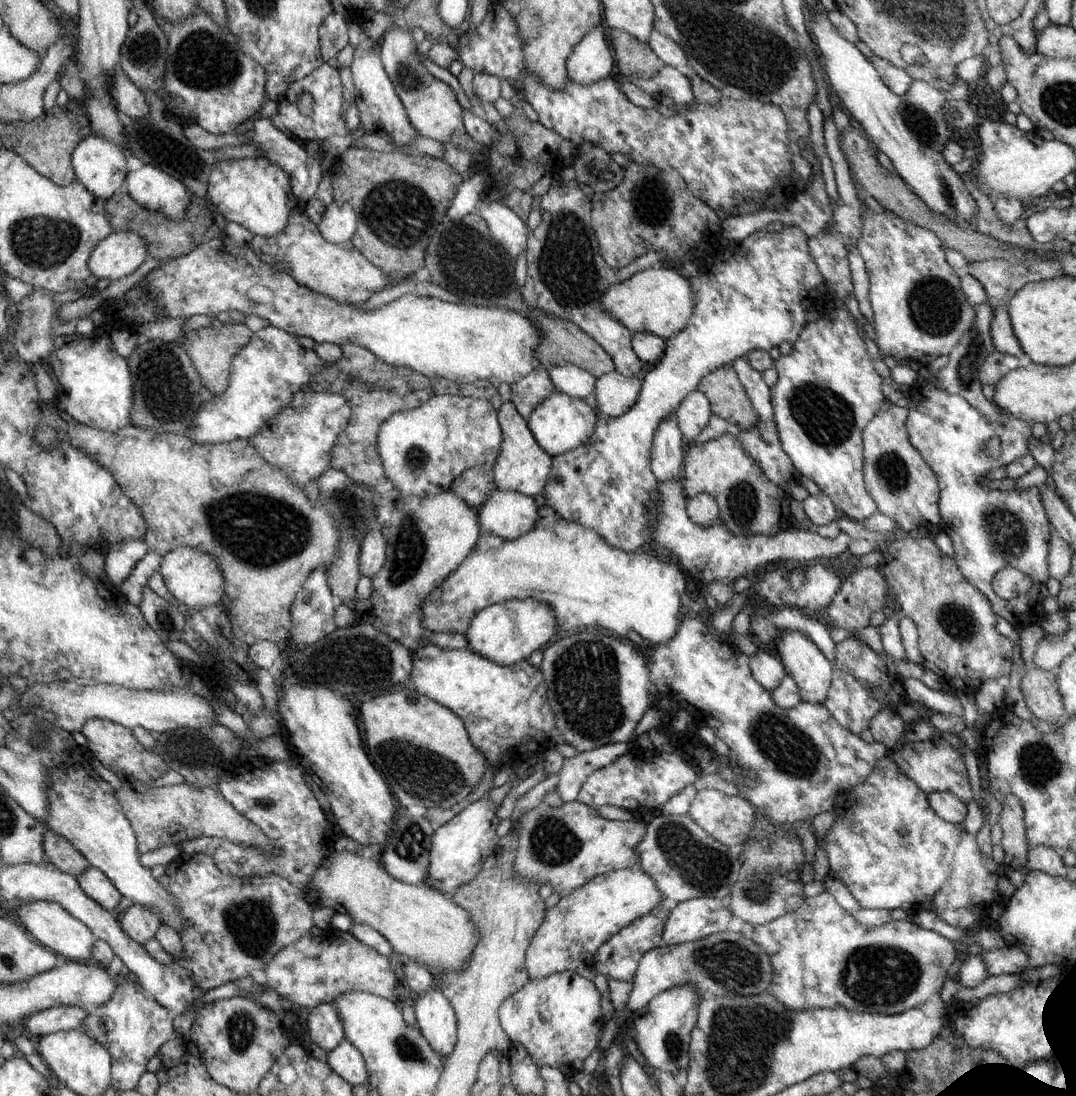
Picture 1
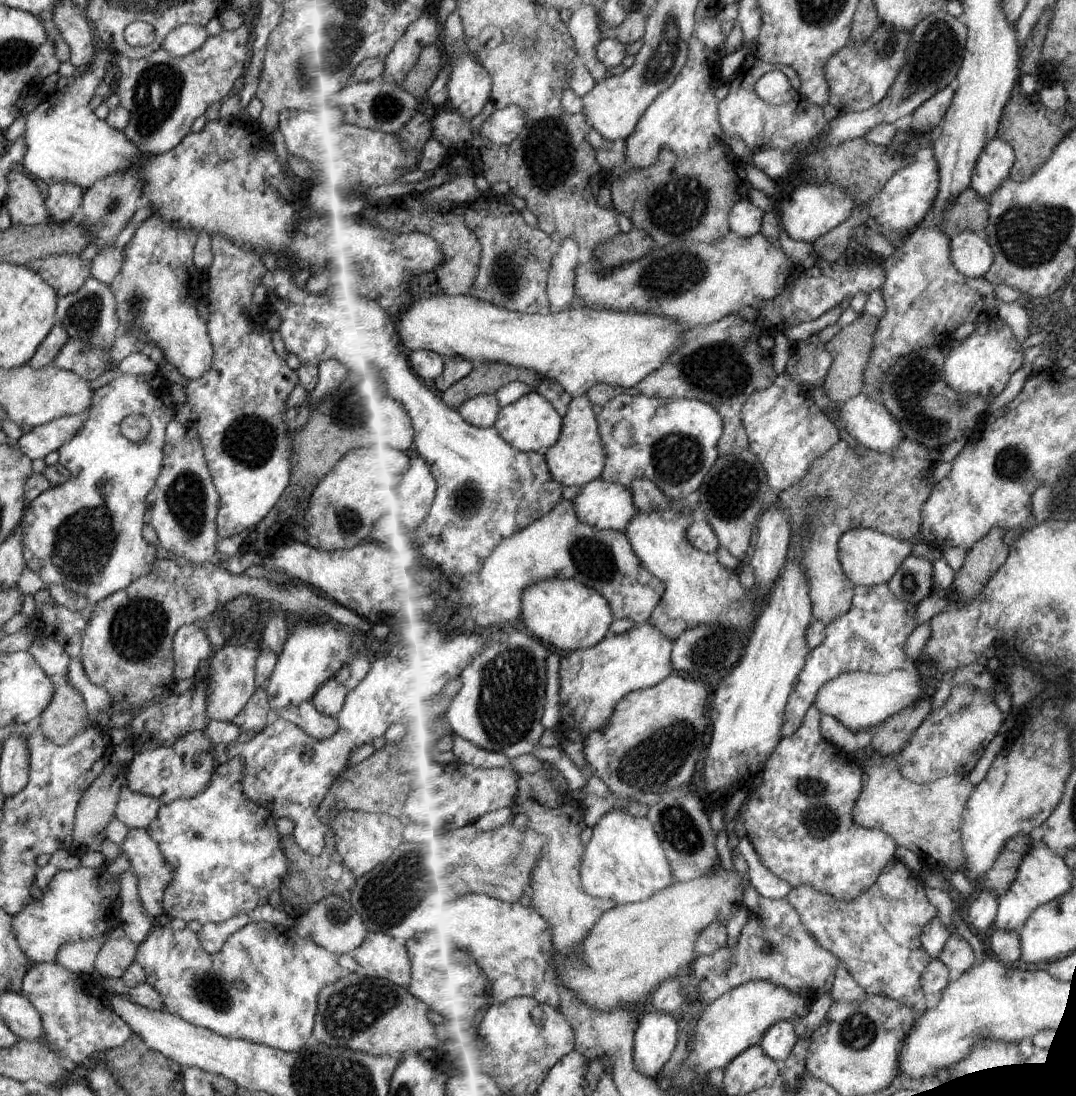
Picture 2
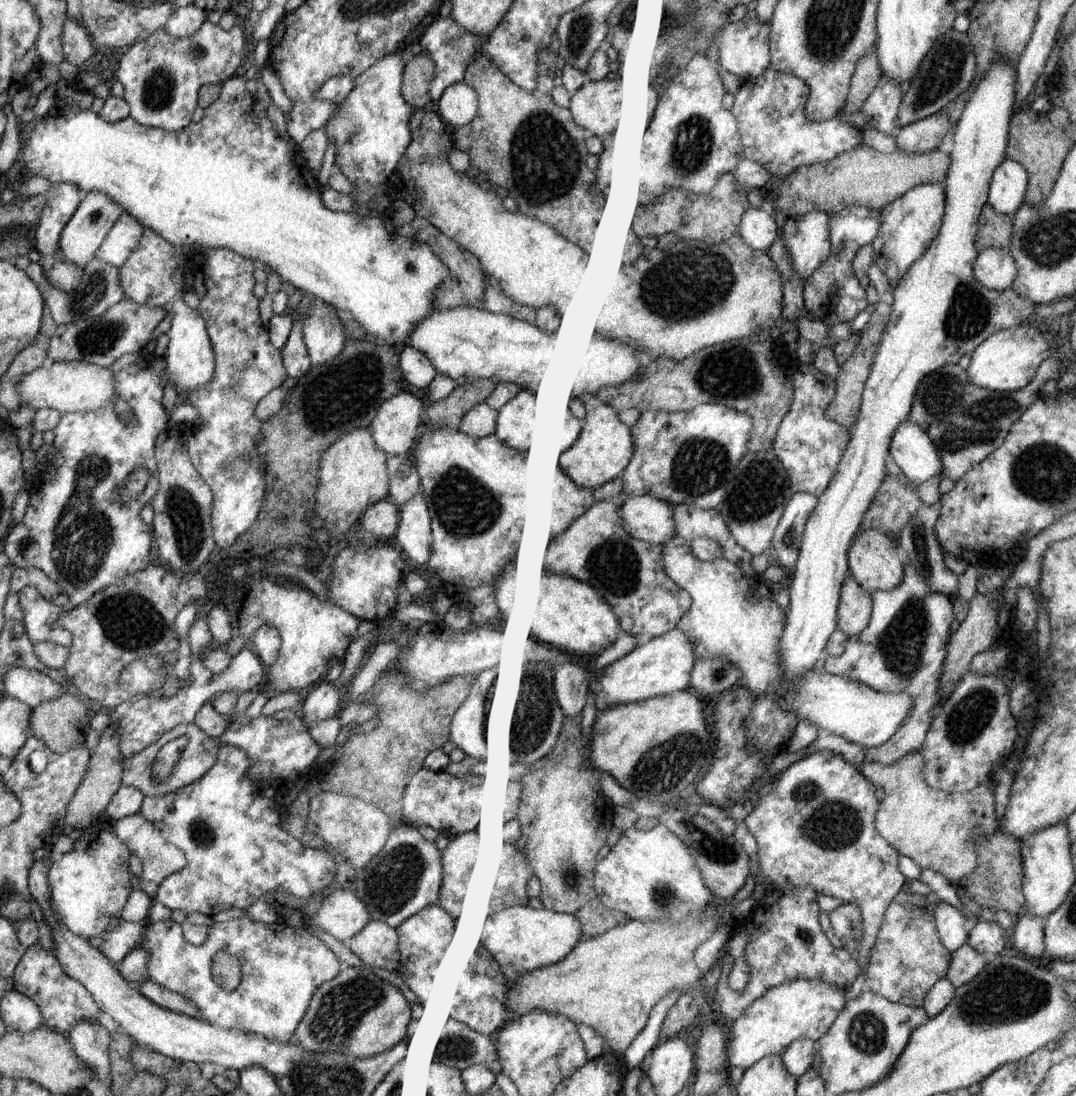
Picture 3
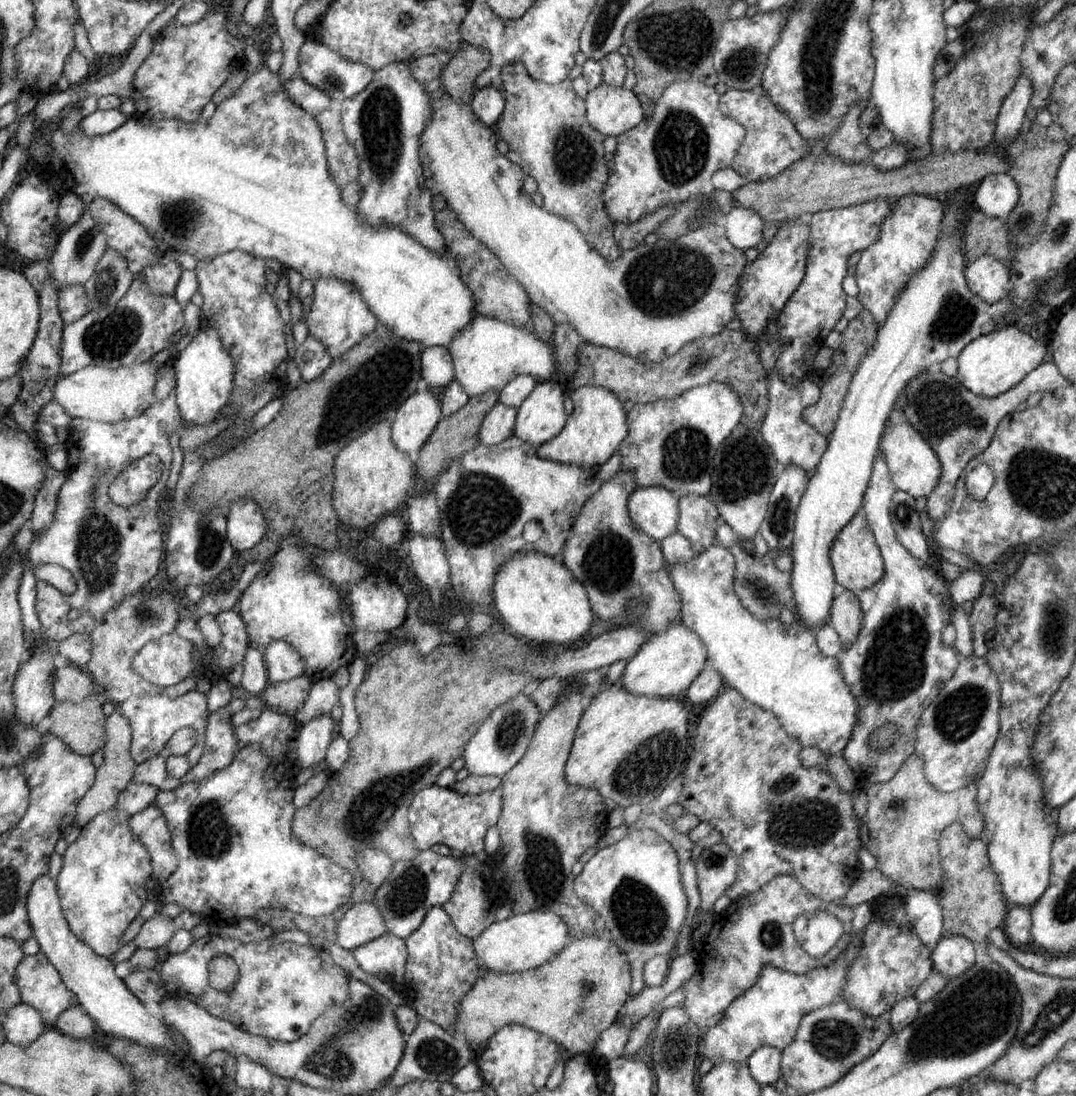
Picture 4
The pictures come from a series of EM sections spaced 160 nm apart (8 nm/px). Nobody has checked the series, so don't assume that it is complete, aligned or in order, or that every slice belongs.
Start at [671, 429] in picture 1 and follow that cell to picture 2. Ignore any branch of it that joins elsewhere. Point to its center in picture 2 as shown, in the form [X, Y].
[418, 489]

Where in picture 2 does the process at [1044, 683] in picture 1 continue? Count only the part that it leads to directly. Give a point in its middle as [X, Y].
[66, 717]

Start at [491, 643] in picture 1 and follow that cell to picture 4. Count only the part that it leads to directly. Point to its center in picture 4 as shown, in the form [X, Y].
[540, 600]

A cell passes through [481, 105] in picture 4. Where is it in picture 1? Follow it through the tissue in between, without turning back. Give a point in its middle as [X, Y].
[589, 60]

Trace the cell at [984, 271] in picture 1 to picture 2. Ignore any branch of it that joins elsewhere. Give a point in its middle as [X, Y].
[66, 274]

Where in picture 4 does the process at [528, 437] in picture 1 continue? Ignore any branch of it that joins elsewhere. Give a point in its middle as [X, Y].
[598, 427]

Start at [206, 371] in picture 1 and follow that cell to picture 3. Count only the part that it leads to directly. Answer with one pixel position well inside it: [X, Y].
[851, 383]

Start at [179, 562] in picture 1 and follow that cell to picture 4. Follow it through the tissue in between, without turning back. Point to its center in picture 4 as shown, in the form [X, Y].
[856, 562]

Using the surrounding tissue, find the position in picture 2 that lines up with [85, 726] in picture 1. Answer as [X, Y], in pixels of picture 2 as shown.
[993, 713]

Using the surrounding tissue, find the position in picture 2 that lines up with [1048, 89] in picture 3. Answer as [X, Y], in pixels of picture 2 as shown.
[1038, 80]

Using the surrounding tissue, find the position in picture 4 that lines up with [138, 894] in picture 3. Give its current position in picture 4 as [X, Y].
[137, 897]

